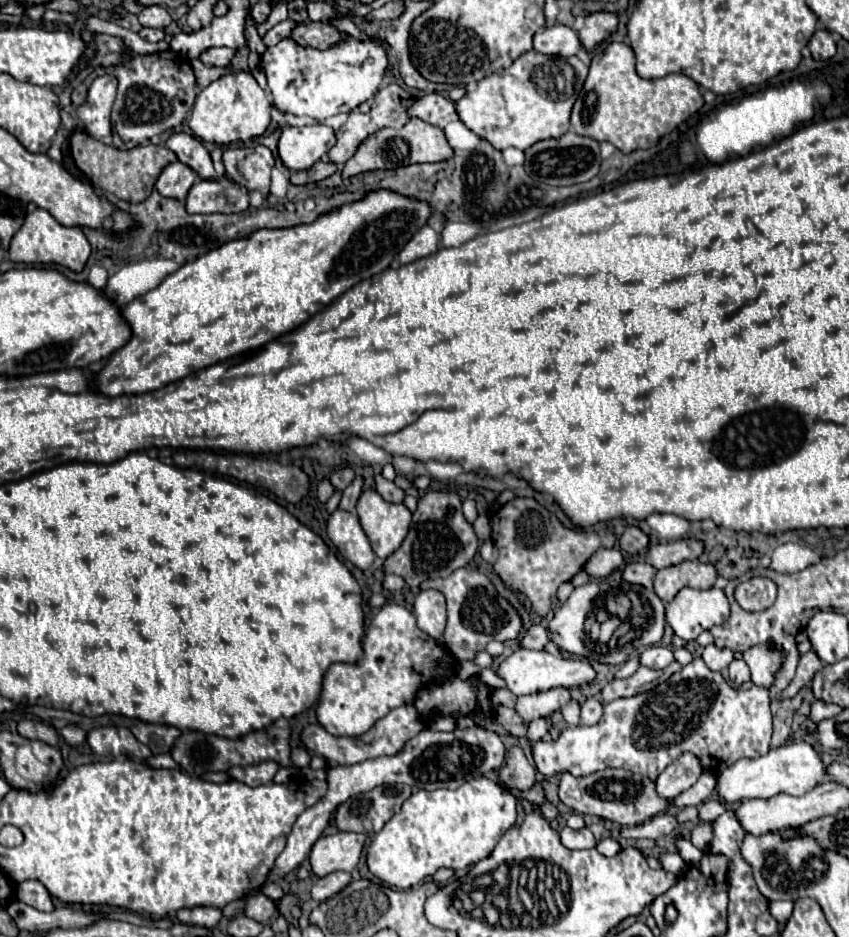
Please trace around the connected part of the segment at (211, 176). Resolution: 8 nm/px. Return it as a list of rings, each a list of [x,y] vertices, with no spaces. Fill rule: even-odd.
[[[176,132],[170,136],[166,146],[178,156],[180,162],[190,166],[202,180],[218,180],[218,174],[212,166],[208,150],[194,136],[184,134],[184,132]]]

